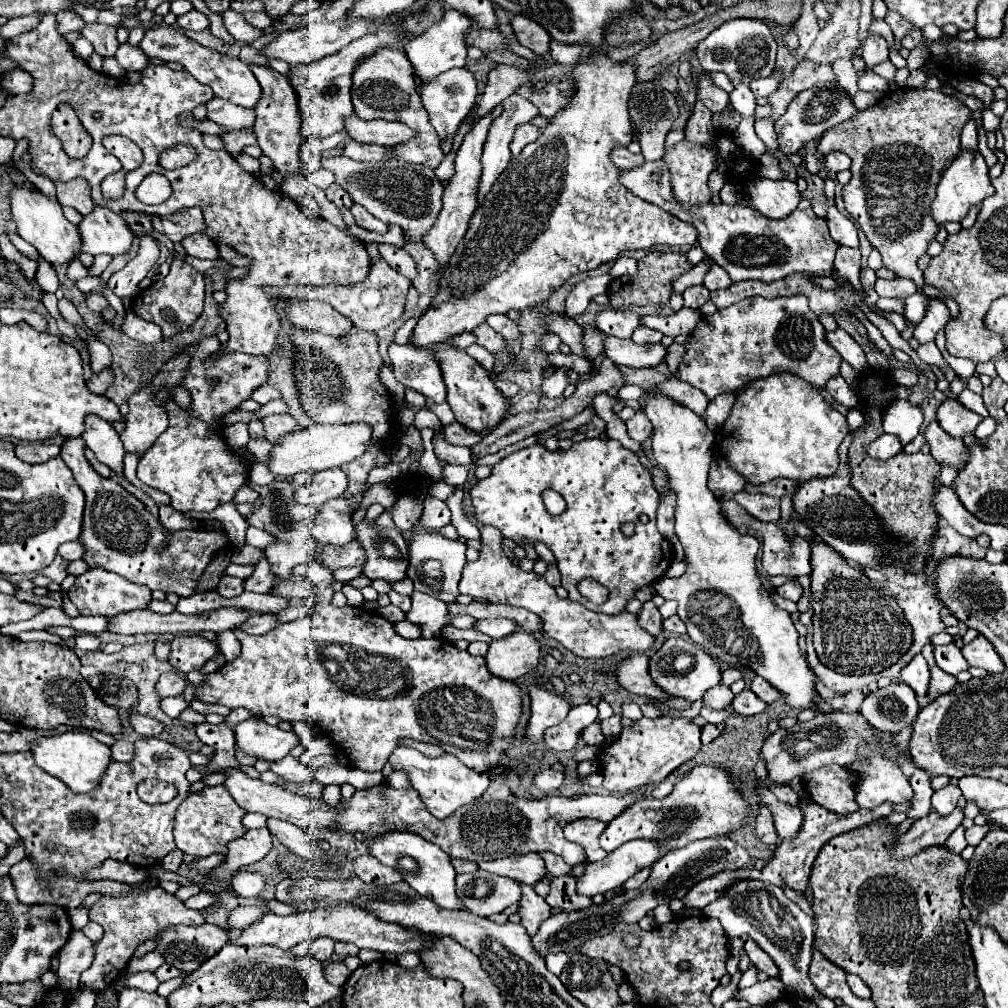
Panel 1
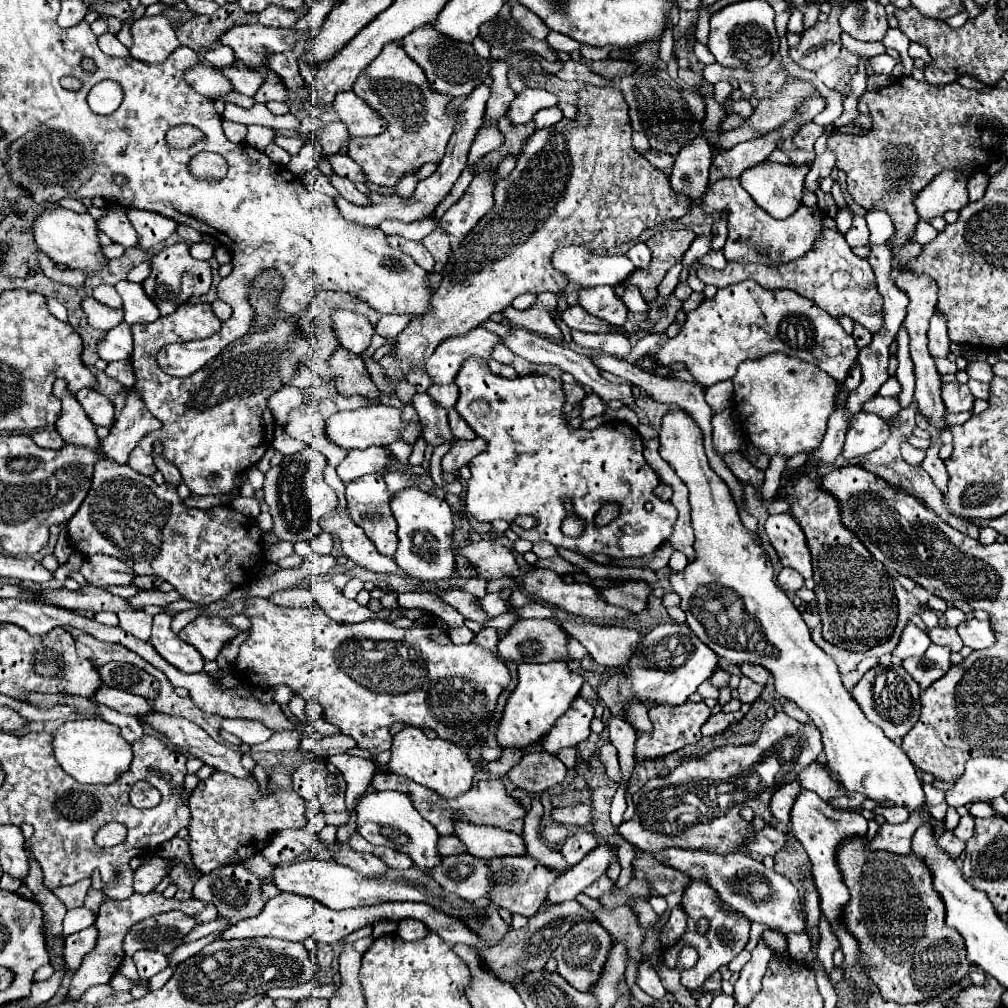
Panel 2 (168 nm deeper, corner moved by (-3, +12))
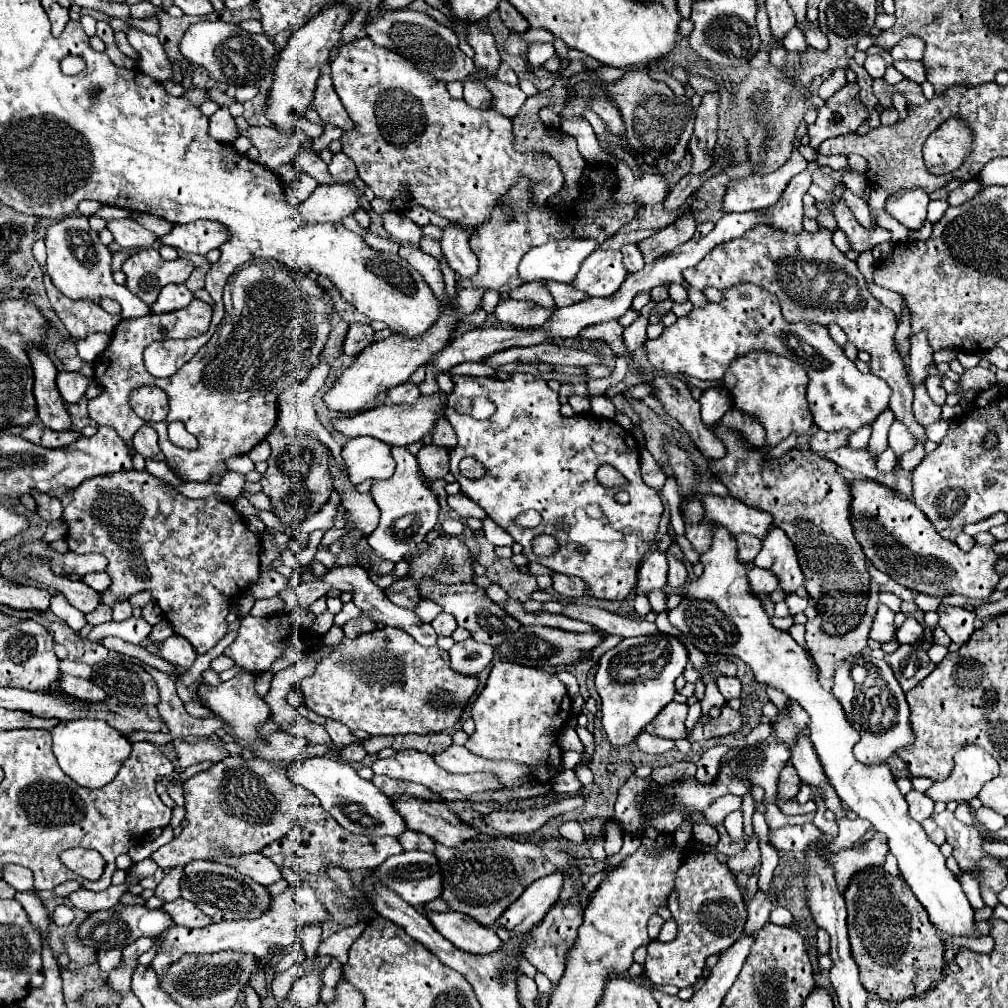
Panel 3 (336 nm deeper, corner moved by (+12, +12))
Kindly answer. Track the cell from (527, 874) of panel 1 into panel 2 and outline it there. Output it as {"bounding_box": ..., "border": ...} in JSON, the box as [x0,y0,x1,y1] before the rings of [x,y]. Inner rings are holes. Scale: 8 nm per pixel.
{"bounding_box":[455,820,527,860],"border":[[[463,820],[455,822],[455,836],[467,846],[469,854],[491,860],[497,856],[525,856],[527,848],[521,836],[491,828],[491,826],[477,826],[467,824]]]}

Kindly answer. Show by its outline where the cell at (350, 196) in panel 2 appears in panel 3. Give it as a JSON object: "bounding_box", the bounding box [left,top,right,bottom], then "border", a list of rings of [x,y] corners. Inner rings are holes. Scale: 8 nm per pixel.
{"bounding_box":[294,140,332,184],"border":[[[310,140],[308,144],[302,144],[302,146],[298,148],[298,154],[296,154],[294,160],[296,160],[296,164],[298,164],[306,174],[310,174],[318,184],[332,184],[328,166],[326,166],[324,160],[320,158],[320,154],[312,150],[312,140]]]}

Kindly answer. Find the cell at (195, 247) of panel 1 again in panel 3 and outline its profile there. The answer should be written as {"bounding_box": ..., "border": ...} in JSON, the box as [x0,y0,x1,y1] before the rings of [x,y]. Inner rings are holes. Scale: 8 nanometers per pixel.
{"bounding_box":[132,212,172,238],"border":[[[132,212],[132,216],[144,228],[148,228],[152,232],[158,232],[158,238],[164,236],[168,230],[172,230],[172,224],[168,220],[164,220],[164,218],[158,218],[158,216],[152,216],[152,214],[146,214],[146,212]]]}

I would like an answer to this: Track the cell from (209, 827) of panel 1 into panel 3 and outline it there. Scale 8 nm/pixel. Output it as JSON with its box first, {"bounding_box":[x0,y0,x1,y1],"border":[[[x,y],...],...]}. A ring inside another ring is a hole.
{"bounding_box":[150,756,296,868],"border":[[[228,756],[212,764],[184,784],[188,826],[172,842],[160,846],[150,858],[160,868],[176,868],[196,858],[210,860],[220,846],[234,856],[260,852],[264,846],[286,836],[296,824],[294,814],[284,808],[284,796],[290,786],[292,780],[284,776],[284,768],[276,768],[276,764],[268,764],[260,758]]]}

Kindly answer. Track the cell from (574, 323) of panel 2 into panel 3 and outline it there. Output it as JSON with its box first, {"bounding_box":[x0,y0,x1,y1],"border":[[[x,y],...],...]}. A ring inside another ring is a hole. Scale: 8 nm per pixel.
{"bounding_box":[494,300,552,328],"border":[[[500,300],[498,306],[494,308],[494,318],[504,324],[504,326],[514,326],[514,328],[530,328],[536,324],[544,324],[544,320],[548,320],[548,314],[552,314],[552,310],[542,308],[534,302],[526,302],[526,300]]]}

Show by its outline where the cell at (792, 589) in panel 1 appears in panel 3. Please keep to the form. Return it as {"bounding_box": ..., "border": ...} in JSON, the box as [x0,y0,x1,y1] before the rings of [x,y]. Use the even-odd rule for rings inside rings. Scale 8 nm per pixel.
{"bounding_box":[748,568,778,594],"border":[[[752,568],[748,570],[748,584],[750,584],[750,590],[754,594],[768,594],[768,592],[774,592],[778,590],[776,588],[776,576],[772,576],[772,572],[768,570],[760,570],[760,568]]]}

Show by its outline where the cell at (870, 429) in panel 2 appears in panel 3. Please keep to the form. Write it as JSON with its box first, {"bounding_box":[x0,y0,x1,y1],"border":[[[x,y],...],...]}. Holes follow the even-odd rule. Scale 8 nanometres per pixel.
{"bounding_box":[810,430,850,454],"border":[[[818,430],[816,434],[810,436],[810,448],[818,454],[830,452],[830,450],[836,450],[840,446],[846,446],[848,436],[850,436],[850,432],[824,432],[824,430]]]}

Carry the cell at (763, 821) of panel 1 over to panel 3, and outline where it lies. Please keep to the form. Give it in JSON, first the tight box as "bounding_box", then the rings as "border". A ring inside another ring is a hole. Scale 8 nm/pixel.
{"bounding_box":[778,764,800,798],"border":[[[786,764],[780,772],[780,782],[778,782],[778,794],[782,798],[794,798],[800,790],[800,776],[796,774],[796,768],[792,764]]]}

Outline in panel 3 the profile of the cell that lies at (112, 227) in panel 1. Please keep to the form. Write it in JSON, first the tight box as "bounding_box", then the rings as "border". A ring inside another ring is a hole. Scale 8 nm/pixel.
{"bounding_box":[108,220,158,248],"border":[[[110,220],[108,230],[114,234],[114,240],[122,248],[152,248],[158,236],[146,228],[142,228],[136,220]]]}

